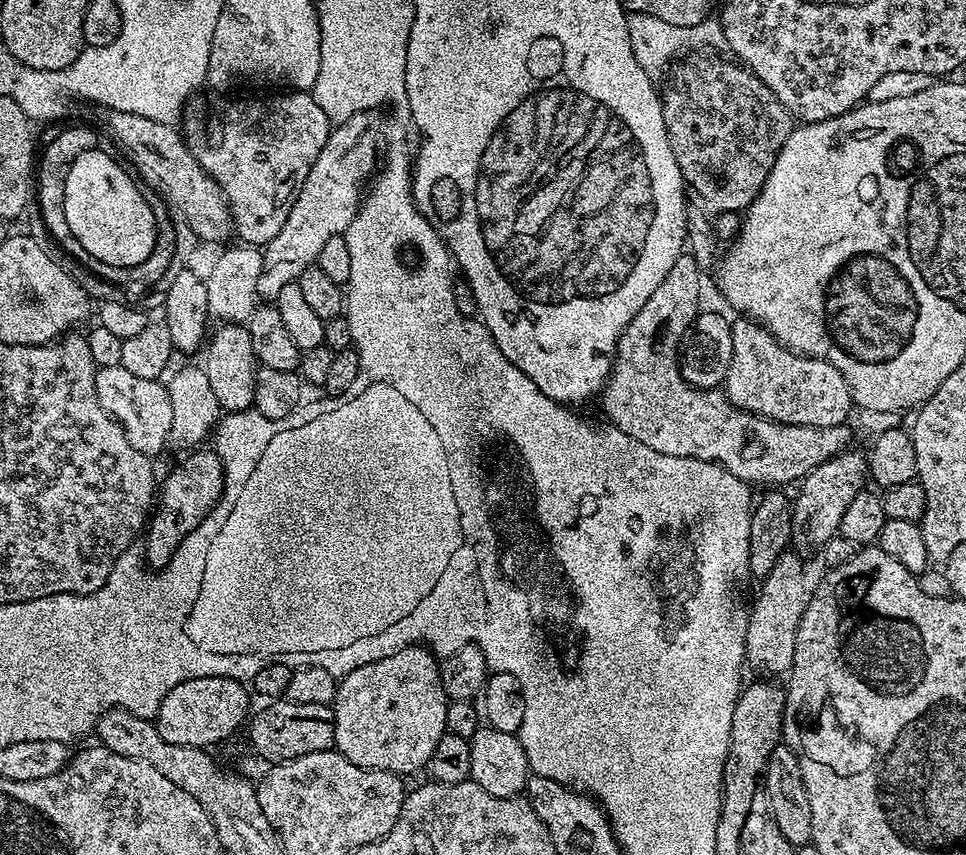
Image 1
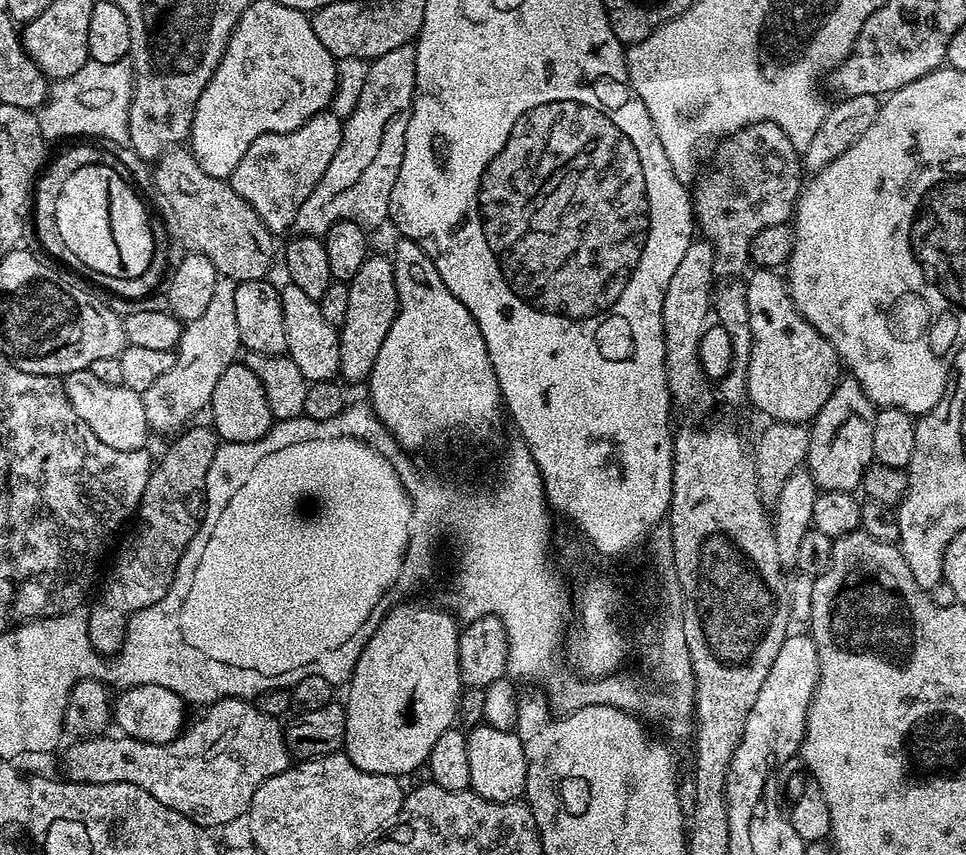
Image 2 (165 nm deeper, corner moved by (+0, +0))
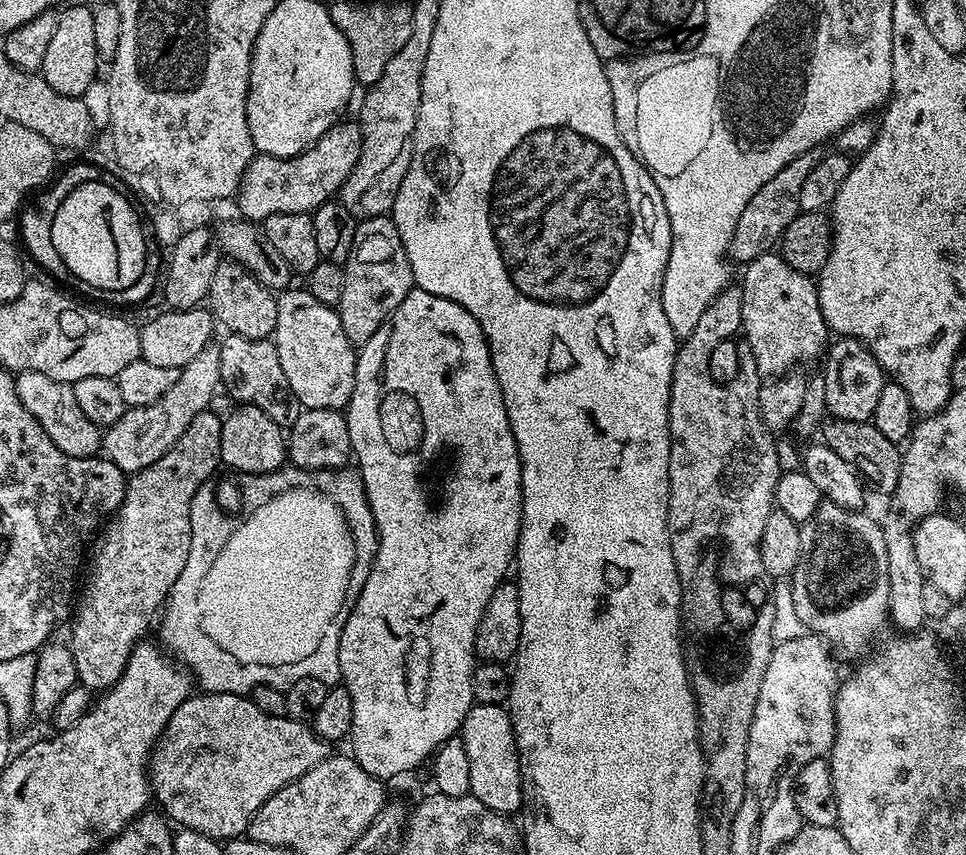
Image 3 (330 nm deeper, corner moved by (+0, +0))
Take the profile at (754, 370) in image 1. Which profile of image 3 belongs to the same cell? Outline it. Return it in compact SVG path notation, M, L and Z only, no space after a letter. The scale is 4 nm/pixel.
M775 251L767 252L761 256L753 256L751 260L747 261L744 272L744 281L742 281L742 336L745 341L748 341L750 348L754 352L753 365L755 371L760 371L764 378L775 378L784 375L785 372L791 372L797 366L804 366L800 364L808 364L811 360L819 361L825 355L826 345L830 340L830 329L828 323L824 320L822 314L822 306L818 302L818 290L816 289L817 281L813 277L805 273L799 273L794 270L794 267L787 264L780 254Z

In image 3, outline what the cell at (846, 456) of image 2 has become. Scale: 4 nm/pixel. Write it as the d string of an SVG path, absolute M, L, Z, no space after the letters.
M839 337L827 347L823 364L827 413L837 420L871 421L886 374L868 348L860 340Z

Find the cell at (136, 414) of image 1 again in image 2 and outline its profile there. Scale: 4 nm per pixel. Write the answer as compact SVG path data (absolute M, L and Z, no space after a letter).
M87 368L71 372L63 377L64 393L74 406L78 418L98 434L106 446L114 446L114 450L139 452L145 447L144 443L150 435L150 427L146 418L141 393L130 390L124 384L107 384L102 378L94 378L94 374Z

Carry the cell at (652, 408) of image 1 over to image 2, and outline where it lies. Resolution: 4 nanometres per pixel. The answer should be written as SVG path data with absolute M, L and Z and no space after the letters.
M693 239L690 250L686 250L682 262L678 265L678 270L674 270L674 274L670 277L670 286L666 286L666 298L662 302L668 391L677 409L704 408L711 402L712 392L714 396L713 385L706 379L698 362L698 342L710 323L710 309L713 307L714 295L712 271L715 253L712 243L708 240Z

